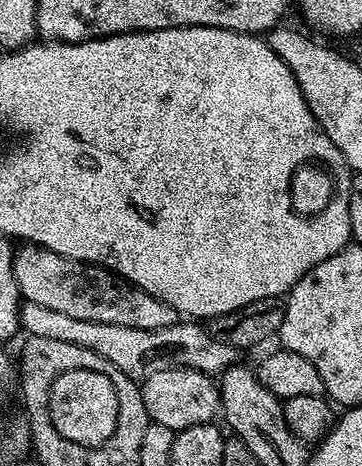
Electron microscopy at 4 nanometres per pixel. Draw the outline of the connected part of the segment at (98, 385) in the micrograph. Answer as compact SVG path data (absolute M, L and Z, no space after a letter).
M72 369L50 383L49 415L56 431L65 440L84 448L99 447L115 432L118 424L119 402L116 389L106 374L98 370Z

